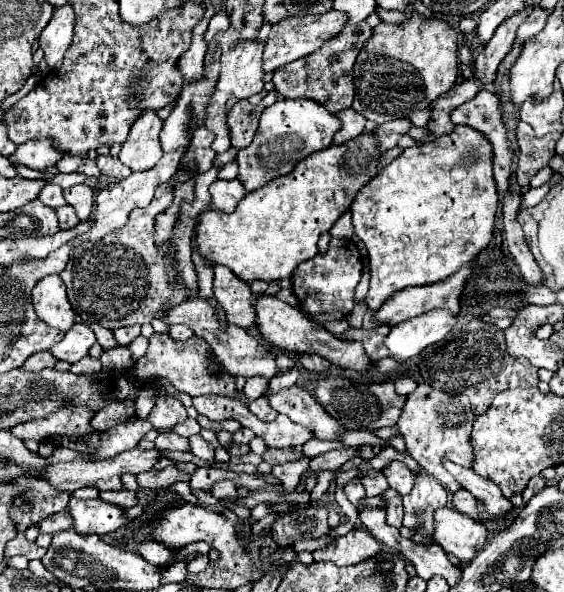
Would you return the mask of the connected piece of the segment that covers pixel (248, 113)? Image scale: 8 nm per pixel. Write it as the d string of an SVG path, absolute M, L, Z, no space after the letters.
M270 92L256 106L252 106L248 100L242 100L242 102L234 104L234 108L228 114L228 124L230 124L230 132L232 132L232 146L236 150L242 150L242 148L250 146L250 142L256 134L262 110L266 106L270 106L274 100L276 100L276 92Z

